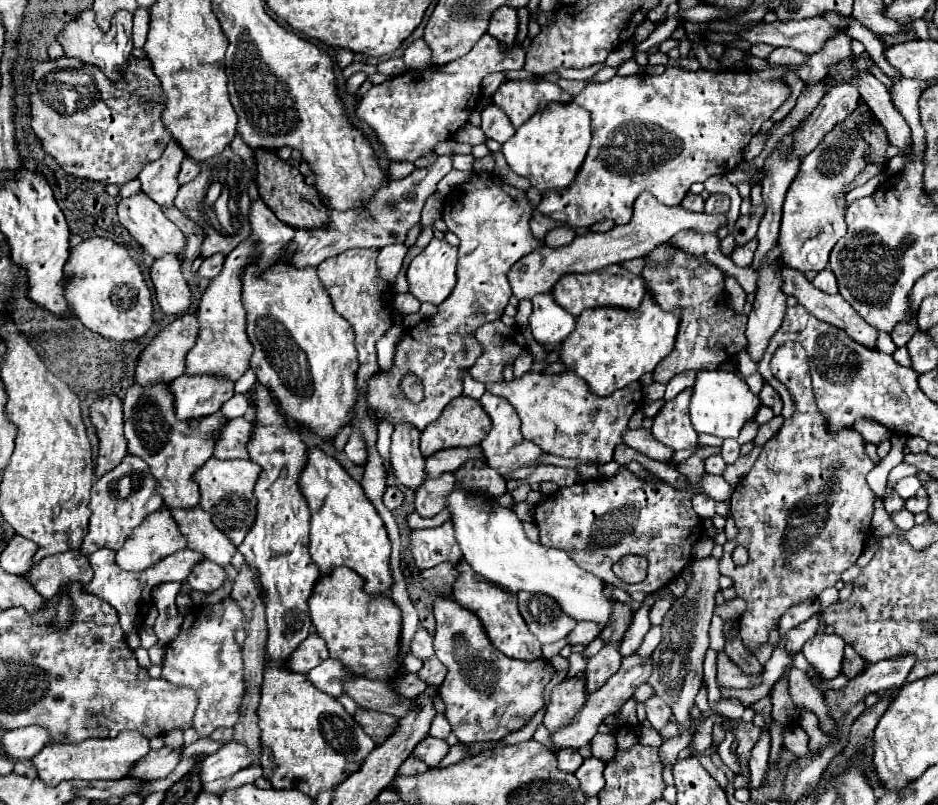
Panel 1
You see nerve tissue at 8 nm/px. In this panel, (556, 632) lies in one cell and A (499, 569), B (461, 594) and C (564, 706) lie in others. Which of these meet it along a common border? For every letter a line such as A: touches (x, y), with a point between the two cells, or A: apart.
A: touches (550, 597)
B: touches (526, 623)
C: apart

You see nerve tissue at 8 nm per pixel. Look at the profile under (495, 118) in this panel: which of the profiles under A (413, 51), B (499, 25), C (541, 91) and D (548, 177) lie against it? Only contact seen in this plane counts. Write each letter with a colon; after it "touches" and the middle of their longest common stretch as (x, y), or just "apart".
A: apart
B: apart
C: touches (506, 115)
D: touches (509, 137)

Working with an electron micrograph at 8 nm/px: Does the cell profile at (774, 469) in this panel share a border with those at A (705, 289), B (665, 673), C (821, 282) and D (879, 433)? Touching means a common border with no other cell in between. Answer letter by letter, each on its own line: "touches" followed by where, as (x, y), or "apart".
A: apart
B: touches (719, 568)
C: apart
D: touches (860, 435)

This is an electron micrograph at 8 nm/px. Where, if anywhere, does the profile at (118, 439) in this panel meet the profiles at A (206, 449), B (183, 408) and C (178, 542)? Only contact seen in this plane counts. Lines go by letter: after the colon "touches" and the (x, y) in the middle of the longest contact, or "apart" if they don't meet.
A: touches (123, 424)
B: apart
C: apart

